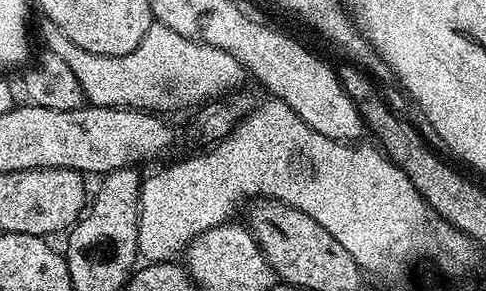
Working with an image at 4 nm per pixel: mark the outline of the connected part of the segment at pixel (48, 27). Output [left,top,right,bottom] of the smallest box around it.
[40,18,249,112]

